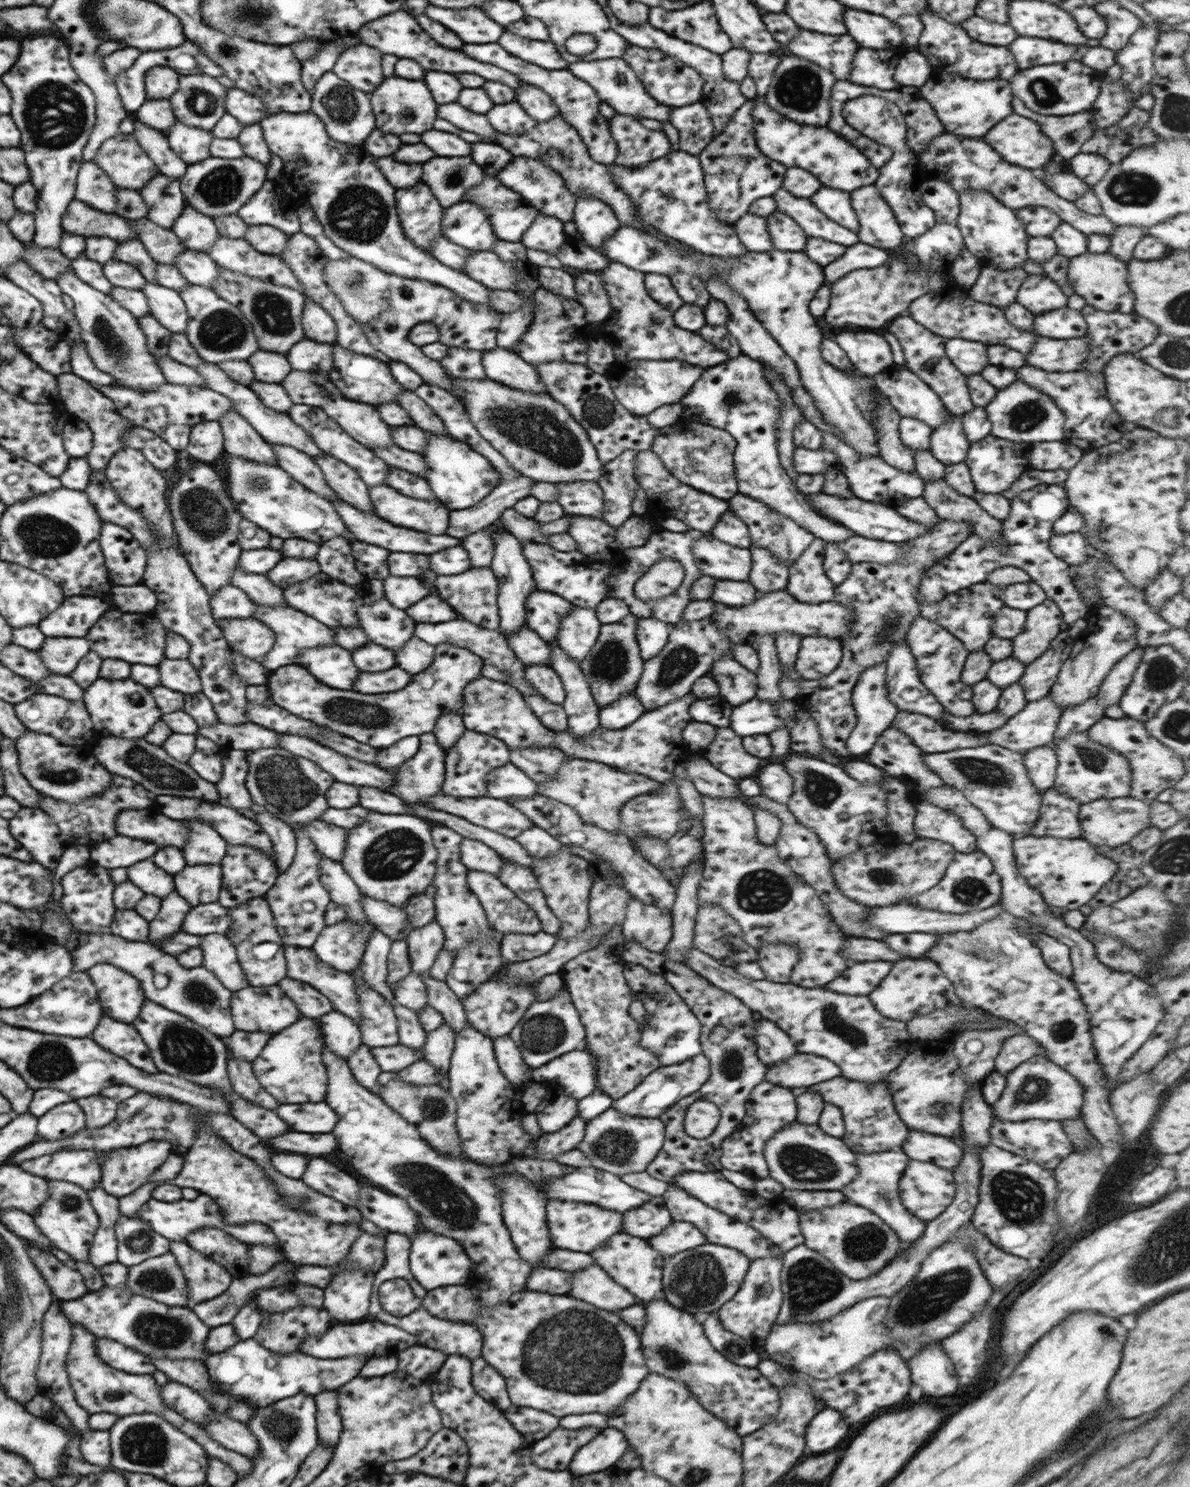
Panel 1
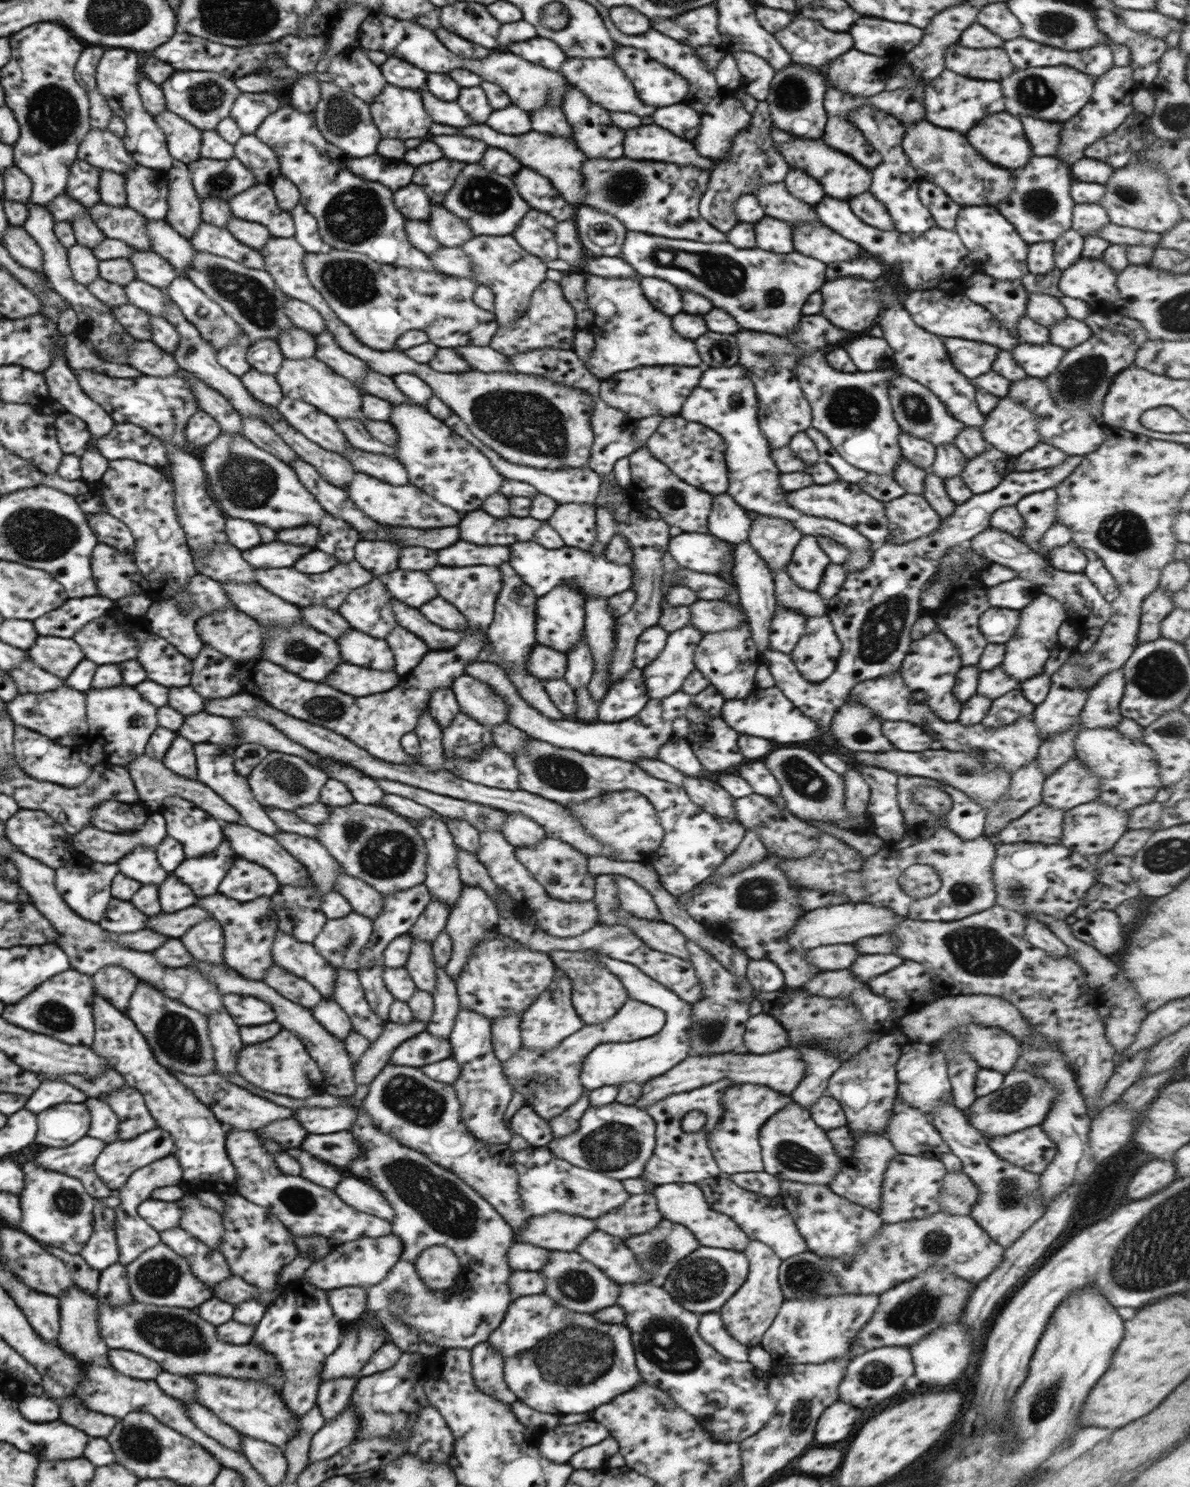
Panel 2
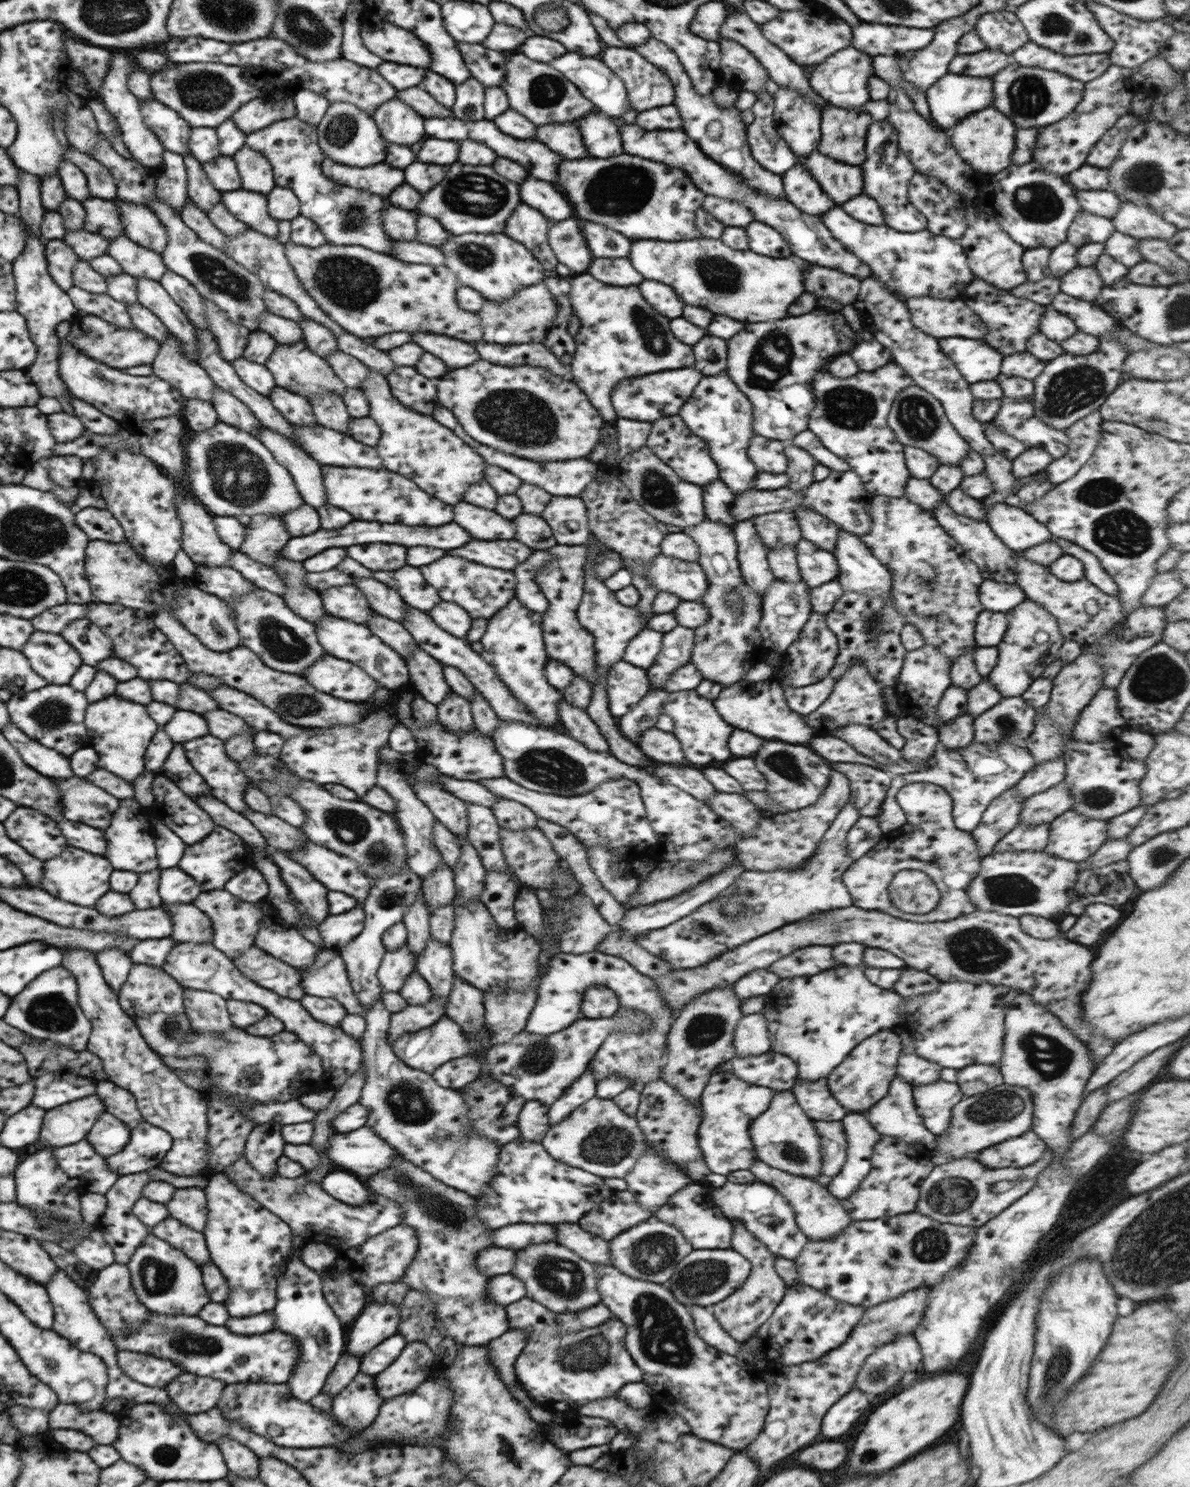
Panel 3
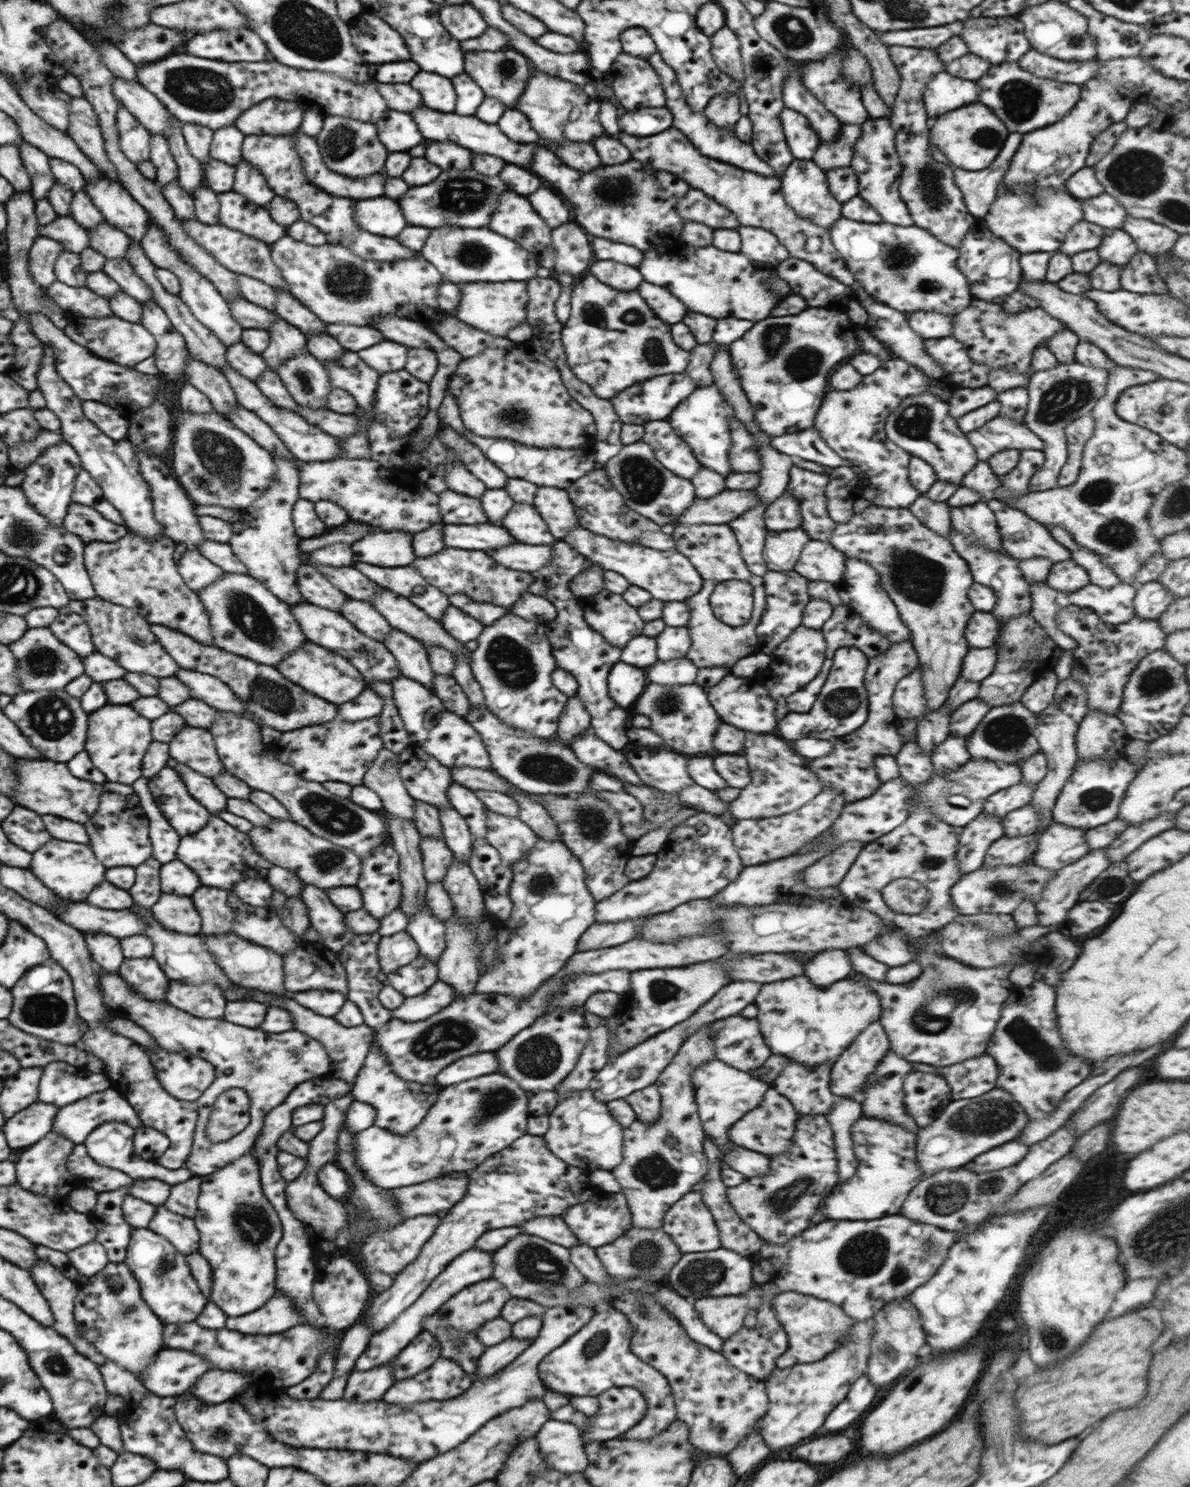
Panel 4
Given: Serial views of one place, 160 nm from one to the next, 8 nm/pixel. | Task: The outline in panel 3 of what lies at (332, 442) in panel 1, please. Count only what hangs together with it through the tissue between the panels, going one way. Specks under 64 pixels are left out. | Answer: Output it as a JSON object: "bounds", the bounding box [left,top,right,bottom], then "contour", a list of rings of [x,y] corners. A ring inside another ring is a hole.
{"bounds":[269,385,316,426],"contour":[[[276,385],[269,394],[272,404],[292,426],[316,426],[312,405],[306,397]]]}

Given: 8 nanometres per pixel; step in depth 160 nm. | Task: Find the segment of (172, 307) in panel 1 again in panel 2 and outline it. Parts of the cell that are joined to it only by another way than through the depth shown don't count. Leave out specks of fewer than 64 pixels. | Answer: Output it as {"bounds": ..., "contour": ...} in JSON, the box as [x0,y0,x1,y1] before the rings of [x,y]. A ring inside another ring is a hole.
{"bounds":[124,280,172,317],"contour":[[[134,280],[124,287],[129,303],[146,311],[149,315],[164,317],[165,306],[172,301],[163,290],[146,282]]]}

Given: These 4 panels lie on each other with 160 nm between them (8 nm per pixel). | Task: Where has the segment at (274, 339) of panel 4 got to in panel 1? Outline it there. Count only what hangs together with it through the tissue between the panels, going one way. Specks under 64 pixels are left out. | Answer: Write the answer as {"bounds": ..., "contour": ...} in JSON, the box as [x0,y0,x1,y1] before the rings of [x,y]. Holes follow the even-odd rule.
{"bounds":[281,369,393,450],"contour":[[[292,369],[281,385],[286,389],[293,404],[305,404],[310,407],[321,408],[330,419],[333,419],[354,440],[373,450],[374,447],[387,447],[393,444],[391,428],[382,421],[377,407],[368,403],[350,400],[342,394],[342,391],[331,381],[329,373],[306,372]]]}

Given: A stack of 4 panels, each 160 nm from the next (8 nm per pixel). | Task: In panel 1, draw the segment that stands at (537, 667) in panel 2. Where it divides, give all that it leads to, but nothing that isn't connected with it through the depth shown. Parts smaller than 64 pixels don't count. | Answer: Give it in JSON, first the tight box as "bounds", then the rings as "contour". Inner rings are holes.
{"bounds":[506,625,550,666],"contour":[[[527,625],[520,627],[518,633],[506,635],[510,650],[526,666],[550,666],[550,646],[536,632],[528,629]]]}

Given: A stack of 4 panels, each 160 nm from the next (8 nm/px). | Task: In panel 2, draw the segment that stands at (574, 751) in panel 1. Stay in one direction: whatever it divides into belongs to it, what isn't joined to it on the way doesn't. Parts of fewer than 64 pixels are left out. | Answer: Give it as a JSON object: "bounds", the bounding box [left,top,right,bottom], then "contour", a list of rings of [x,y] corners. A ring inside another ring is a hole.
{"bounds":[466,661,693,763],"contour":[[[476,661],[466,666],[466,673],[494,689],[494,693],[504,699],[507,707],[507,722],[528,734],[532,739],[541,740],[558,748],[576,750],[590,756],[608,756],[626,762],[635,763],[636,760],[658,759],[659,748],[674,737],[673,720],[684,717],[686,709],[693,702],[693,696],[684,692],[676,692],[662,700],[649,700],[636,716],[617,723],[607,723],[598,720],[594,723],[584,723],[568,718],[556,720],[544,716],[537,708],[530,706],[520,698],[514,684],[508,680],[508,675],[502,668],[492,662]]]}

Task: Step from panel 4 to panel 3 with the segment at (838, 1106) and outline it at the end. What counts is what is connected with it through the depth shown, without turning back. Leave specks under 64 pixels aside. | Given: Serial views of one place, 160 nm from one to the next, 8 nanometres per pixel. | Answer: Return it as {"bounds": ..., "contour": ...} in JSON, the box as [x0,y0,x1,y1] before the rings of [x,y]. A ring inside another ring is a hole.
{"bounds":[827,1113,880,1199],"contour":[[[847,1113],[841,1120],[846,1135],[846,1162],[827,1189],[839,1199],[845,1199],[858,1188],[858,1182],[870,1172],[870,1158],[880,1134],[870,1125],[865,1114]]]}

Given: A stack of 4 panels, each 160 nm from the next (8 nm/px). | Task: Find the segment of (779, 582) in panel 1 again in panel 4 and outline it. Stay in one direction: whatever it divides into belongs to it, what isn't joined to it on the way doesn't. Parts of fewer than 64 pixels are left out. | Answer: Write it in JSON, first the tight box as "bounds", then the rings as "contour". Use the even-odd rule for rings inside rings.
{"bounds":[764,491,803,532],"contour":[[[784,491],[767,506],[764,520],[767,530],[772,532],[801,528],[803,523],[801,504],[788,491]]]}

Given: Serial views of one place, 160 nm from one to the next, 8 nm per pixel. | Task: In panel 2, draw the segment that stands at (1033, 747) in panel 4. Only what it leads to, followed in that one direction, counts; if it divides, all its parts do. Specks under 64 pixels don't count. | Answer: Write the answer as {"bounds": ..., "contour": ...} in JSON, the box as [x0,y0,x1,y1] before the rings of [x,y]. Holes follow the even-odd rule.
{"bounds":[981,689,1035,728],"contour":[[[1015,689],[992,701],[990,710],[981,723],[986,728],[1008,726],[1029,714],[1033,714],[1034,709],[1035,704],[1024,698],[1019,689]]]}

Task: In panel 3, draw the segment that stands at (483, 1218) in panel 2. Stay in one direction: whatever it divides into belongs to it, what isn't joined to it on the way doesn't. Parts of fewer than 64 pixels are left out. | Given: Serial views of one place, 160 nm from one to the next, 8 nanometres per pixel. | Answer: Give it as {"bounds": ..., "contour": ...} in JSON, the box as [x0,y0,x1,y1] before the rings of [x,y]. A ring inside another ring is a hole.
{"bounds":[366,1155,509,1347],"contour":[[[400,1155],[396,1156],[394,1163],[386,1171],[382,1171],[366,1181],[368,1186],[379,1195],[386,1196],[387,1199],[402,1205],[405,1210],[402,1224],[414,1228],[414,1232],[418,1236],[416,1256],[409,1264],[404,1276],[398,1281],[419,1290],[433,1302],[437,1317],[445,1326],[445,1333],[455,1338],[457,1343],[466,1347],[475,1347],[486,1345],[501,1337],[509,1329],[507,1312],[504,1306],[499,1306],[487,1298],[486,1287],[490,1276],[484,1276],[475,1266],[477,1252],[494,1247],[492,1236],[496,1229],[488,1228],[484,1222],[479,1221],[475,1209],[477,1201],[475,1197],[434,1179],[432,1175],[428,1175],[428,1172]]]}

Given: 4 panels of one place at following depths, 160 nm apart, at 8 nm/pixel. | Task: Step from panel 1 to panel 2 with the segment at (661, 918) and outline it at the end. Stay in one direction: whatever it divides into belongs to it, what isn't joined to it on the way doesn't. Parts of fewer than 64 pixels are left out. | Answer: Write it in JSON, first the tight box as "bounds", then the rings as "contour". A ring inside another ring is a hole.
{"bounds":[614,875,662,921],"contour":[[[614,875],[621,907],[632,916],[651,921],[662,921],[659,908],[650,893],[631,878]]]}

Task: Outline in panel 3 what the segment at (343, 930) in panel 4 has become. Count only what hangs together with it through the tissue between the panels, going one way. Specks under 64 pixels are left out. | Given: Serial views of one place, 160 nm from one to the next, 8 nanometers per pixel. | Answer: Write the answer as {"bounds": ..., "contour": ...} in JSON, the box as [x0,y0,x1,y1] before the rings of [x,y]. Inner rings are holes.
{"bounds":[267,848,329,924],"contour":[[[267,848],[267,855],[278,865],[282,880],[294,899],[305,908],[307,916],[317,920],[318,924],[326,920],[329,915],[327,902],[329,890],[318,882],[307,868],[292,860],[286,853]]]}

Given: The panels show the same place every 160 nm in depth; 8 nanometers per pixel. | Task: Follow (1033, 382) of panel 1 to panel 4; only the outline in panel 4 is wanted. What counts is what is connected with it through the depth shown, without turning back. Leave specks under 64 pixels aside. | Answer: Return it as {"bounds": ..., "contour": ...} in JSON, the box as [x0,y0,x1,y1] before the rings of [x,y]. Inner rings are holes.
{"bounds":[966,416,1044,461],"contour":[[[998,416],[966,435],[978,460],[987,461],[997,452],[1008,448],[1021,451],[1042,451],[1044,448],[1044,441],[1026,427],[1024,422],[1018,423],[1006,417]]]}

